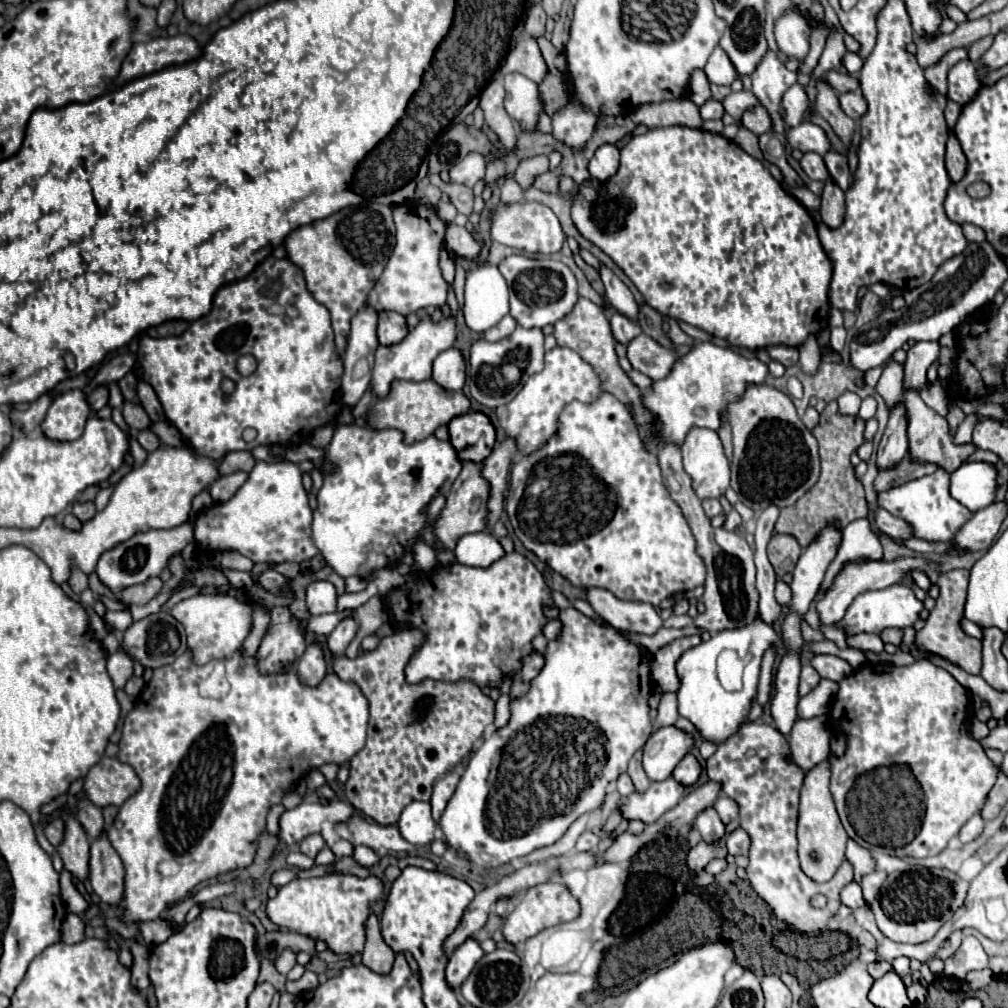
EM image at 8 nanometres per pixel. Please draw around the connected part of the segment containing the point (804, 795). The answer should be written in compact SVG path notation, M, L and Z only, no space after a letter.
M828 759L812 767L802 783L800 791L800 813L798 813L798 857L802 871L816 883L830 881L846 851L846 831L838 819L834 799L830 795L830 763Z

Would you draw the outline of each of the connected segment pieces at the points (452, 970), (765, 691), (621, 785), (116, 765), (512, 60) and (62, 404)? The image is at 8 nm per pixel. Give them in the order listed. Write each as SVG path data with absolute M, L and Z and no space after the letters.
M466 939L460 947L456 947L446 963L448 987L458 989L466 981L466 977L470 975L470 971L474 969L474 965L480 961L482 955L484 955L484 951L480 949L480 945L474 939Z
M770 645L762 659L762 673L760 673L760 685L758 685L758 697L756 701L760 705L768 705L772 697L772 665L776 659L776 645Z
M622 773L622 775L616 779L616 789L618 789L618 793L620 793L622 797L626 797L626 795L630 795L630 793L634 791L634 783L632 783L632 779L630 779L628 773Z
M104 757L84 779L84 791L98 807L120 807L134 791L138 791L138 787L142 787L142 781L136 771L116 757Z
M524 37L516 43L516 47L508 53L506 63L500 67L500 73L522 73L534 83L540 83L546 75L546 63L542 59L542 53L538 49L538 43L530 37Z
M74 389L52 401L40 429L52 441L74 441L82 435L88 417L90 407L86 395L80 389Z

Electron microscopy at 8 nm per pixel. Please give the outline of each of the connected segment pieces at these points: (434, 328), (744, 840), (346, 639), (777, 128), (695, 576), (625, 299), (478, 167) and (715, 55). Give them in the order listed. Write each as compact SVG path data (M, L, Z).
M426 315L420 319L420 323L414 327L414 331L410 335L406 335L400 343L390 345L390 347L380 345L376 349L376 361L374 361L374 369L372 369L374 395L384 397L394 379L406 379L406 381L430 379L434 357L438 353L454 347L456 337L458 337L458 329L456 329L456 319L452 315L442 317L440 321L432 321L432 317Z
M738 827L736 831L730 833L726 845L728 845L728 853L730 853L730 855L748 855L750 837L748 837L748 833L746 833L744 829Z
M350 617L350 619L344 619L344 621L328 635L328 639L326 639L326 649L330 651L332 659L338 659L338 657L344 655L348 643L354 639L356 631L358 631L358 623L356 623L354 617Z
M772 51L764 55L758 69L752 73L752 93L756 95L758 103L766 107L772 119L774 133L784 131L784 121L780 115L780 99L782 93L794 83L796 83L796 73L790 73Z
M602 393L590 405L580 403L580 401L568 403L564 407L564 411L560 413L560 429L548 441L548 445L544 445L540 451L536 451L532 455L526 455L526 457L520 457L520 459L522 461L518 461L512 467L510 493L506 497L506 511L512 517L514 533L528 551L532 551L540 561L544 561L548 567L552 567L558 575L568 579L574 587L578 587L580 591L586 591L586 587L602 587L602 589L614 593L622 601L642 601L642 603L654 603L654 607L658 607L660 601L666 599L666 597L674 597L676 593L684 593L684 591L690 591L698 585L704 585L706 567L704 567L700 555L696 553L694 535L692 535L686 519L682 517L680 507L670 499L670 495L668 495L668 491L662 483L662 475L660 475L656 455L646 451L646 447L642 443L642 437L638 433L638 427L632 421L630 411L626 409L626 405L622 401L614 399L614 395Z
M604 263L600 265L600 277L606 287L606 297L608 297L610 305L614 309L618 309L620 313L628 315L632 321L638 321L638 303L632 297L630 289Z
M470 153L450 169L450 181L462 183L466 187L474 187L474 183L482 179L484 167L486 167L484 157L480 153Z
M716 47L712 51L712 55L704 67L704 73L706 73L708 81L714 85L730 85L736 79L736 71L734 71L728 55L720 47Z

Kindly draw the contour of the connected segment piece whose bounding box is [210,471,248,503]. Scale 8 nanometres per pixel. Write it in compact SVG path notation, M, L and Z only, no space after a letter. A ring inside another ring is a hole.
M236 471L236 473L232 473L232 475L224 475L224 477L216 479L216 481L212 483L212 487L210 487L212 499L214 499L216 503L228 501L228 499L238 491L238 487L240 487L246 479L248 479L248 475L246 475L244 471Z

